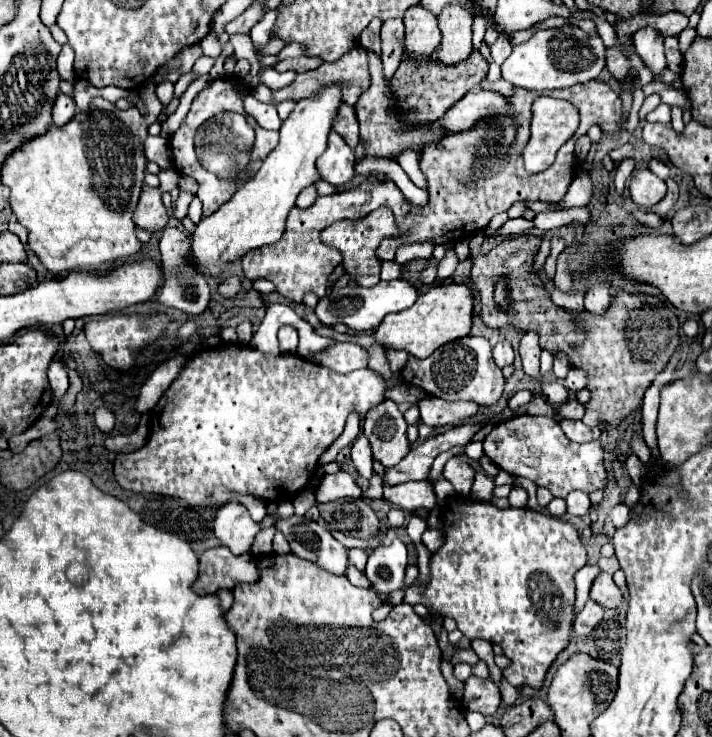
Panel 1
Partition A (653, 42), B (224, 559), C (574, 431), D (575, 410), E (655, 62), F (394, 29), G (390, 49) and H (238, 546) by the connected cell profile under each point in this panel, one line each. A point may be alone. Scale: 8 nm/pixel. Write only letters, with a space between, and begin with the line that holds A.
A E
B
C
D
F G
H

